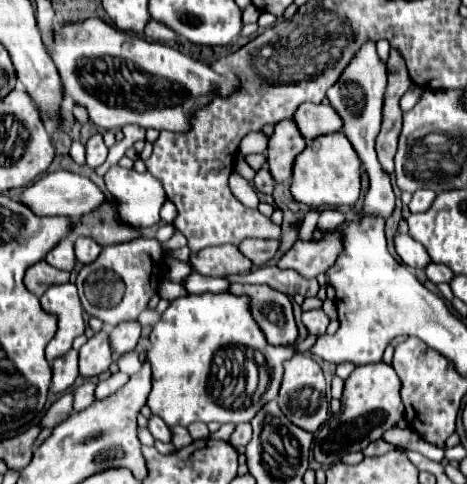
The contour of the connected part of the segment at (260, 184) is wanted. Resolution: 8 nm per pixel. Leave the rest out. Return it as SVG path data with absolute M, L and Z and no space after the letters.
M262 166L262 168L256 172L254 188L256 188L258 192L272 194L272 190L274 190L274 180L272 180L272 176L270 176L270 172L268 172L268 168L266 168L266 166Z

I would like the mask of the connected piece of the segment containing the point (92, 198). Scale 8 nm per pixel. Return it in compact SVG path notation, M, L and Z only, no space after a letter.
M58 170L52 174L42 174L32 186L26 186L18 200L24 202L36 216L68 216L72 220L78 220L82 214L100 206L104 202L104 194L88 178Z

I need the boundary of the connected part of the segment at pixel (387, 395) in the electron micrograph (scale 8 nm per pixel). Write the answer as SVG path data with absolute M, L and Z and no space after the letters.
M386 362L358 366L346 380L340 402L340 414L330 418L314 438L314 456L320 464L326 466L338 462L336 454L340 456L342 452L364 450L372 440L378 440L384 430L396 426L398 420L402 420L404 416L404 406L400 400L400 378Z

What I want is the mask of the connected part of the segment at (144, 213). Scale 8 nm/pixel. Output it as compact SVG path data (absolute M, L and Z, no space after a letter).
M112 166L106 176L104 176L106 188L112 194L112 198L118 204L118 216L128 224L130 228L146 228L154 226L160 222L160 208L166 202L164 188L160 186L160 180L156 180L150 172L136 172L136 170L126 170L120 166Z

